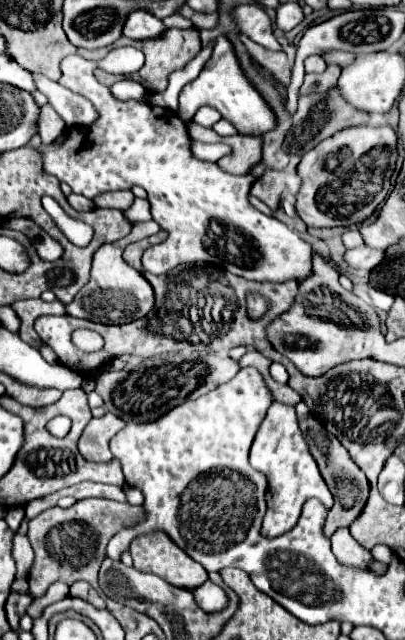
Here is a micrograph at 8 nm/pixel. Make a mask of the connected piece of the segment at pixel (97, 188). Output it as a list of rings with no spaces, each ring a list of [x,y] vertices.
[[[69,55],[61,63],[61,85],[91,99],[95,109],[99,111],[99,119],[89,127],[71,127],[67,129],[67,137],[61,145],[49,143],[43,145],[41,139],[35,135],[29,145],[39,147],[43,151],[45,171],[55,175],[59,181],[67,183],[73,193],[85,197],[97,197],[105,191],[119,191],[133,185],[139,185],[147,191],[147,199],[151,203],[153,219],[169,233],[167,241],[153,245],[143,255],[143,267],[149,273],[163,275],[169,269],[183,265],[183,263],[215,263],[227,269],[233,275],[251,279],[251,281],[273,281],[285,283],[287,279],[307,279],[311,275],[311,245],[305,243],[295,231],[291,231],[285,223],[277,221],[275,217],[267,217],[257,211],[249,203],[249,189],[253,185],[253,175],[231,175],[219,169],[215,163],[199,161],[191,155],[187,125],[177,117],[175,111],[151,105],[147,101],[117,101],[111,99],[109,89],[101,85],[91,69],[91,61]]]

